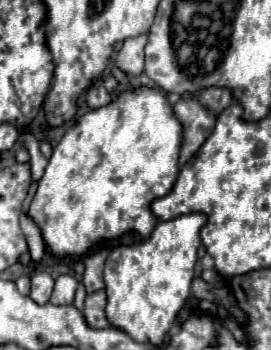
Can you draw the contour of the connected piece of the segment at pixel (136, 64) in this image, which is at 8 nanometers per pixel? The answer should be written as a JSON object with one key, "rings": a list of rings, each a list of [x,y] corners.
{"rings":[[[146,36],[124,40],[122,50],[116,54],[114,64],[128,76],[140,76],[144,72],[144,44]]]}

